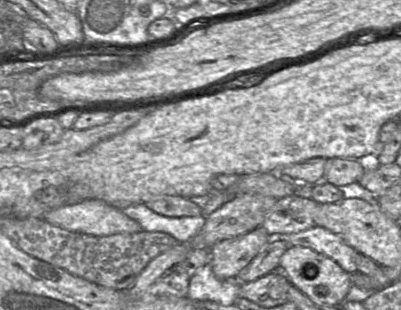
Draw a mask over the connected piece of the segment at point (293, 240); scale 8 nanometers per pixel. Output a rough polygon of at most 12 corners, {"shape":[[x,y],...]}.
{"shape":[[314,226],[282,237],[357,272],[358,252],[340,236]]}

